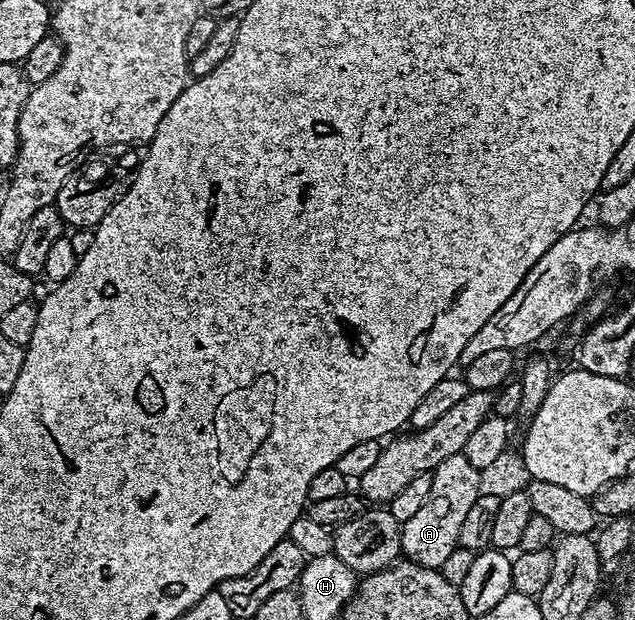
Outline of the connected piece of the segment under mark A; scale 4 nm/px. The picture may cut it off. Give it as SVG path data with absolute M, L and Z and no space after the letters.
M456 453L451 455L451 459L443 459L432 474L431 495L427 495L427 503L423 503L423 508L401 526L401 551L414 565L440 570L441 565L447 563L447 555L458 548L459 527L463 527L463 518L483 492L483 473L471 465L471 459L467 459L464 453Z

